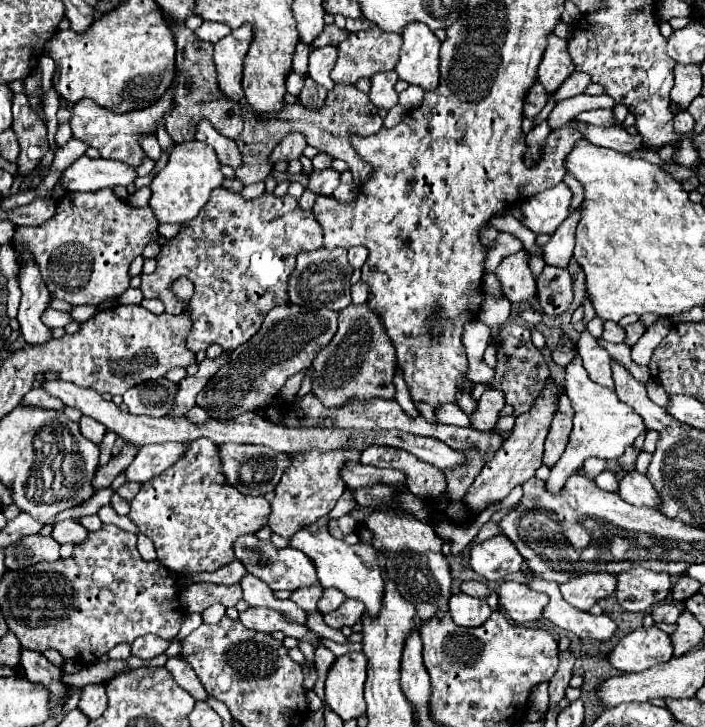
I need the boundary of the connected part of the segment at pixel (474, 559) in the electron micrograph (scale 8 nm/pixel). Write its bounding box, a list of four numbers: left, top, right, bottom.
[470,535,524,581]

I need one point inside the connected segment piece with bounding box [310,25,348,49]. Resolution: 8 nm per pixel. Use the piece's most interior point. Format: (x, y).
(331, 35)

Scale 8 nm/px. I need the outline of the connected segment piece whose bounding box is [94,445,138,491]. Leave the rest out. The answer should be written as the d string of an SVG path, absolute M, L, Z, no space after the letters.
M128 445L128 447L122 451L122 455L112 457L112 461L110 461L108 465L98 467L96 477L94 477L94 489L98 491L98 489L102 489L102 487L108 487L108 485L116 479L116 475L132 463L136 451L138 451L138 449L136 449L134 445Z

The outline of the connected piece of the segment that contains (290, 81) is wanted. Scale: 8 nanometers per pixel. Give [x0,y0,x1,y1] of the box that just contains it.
[286,71,304,95]

